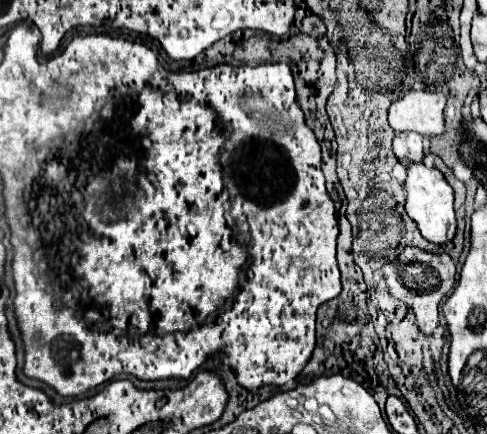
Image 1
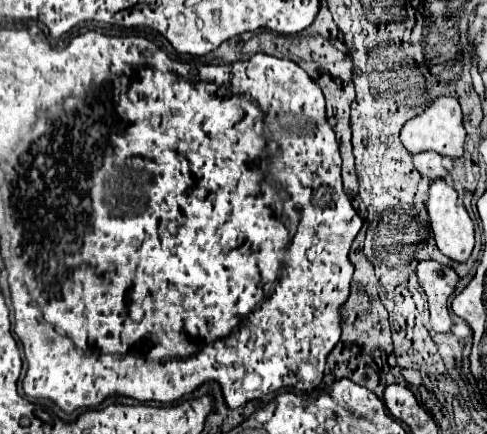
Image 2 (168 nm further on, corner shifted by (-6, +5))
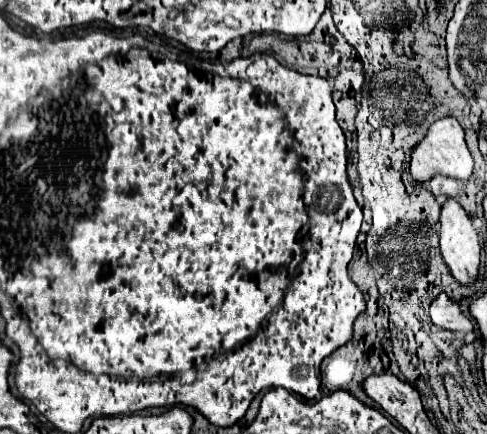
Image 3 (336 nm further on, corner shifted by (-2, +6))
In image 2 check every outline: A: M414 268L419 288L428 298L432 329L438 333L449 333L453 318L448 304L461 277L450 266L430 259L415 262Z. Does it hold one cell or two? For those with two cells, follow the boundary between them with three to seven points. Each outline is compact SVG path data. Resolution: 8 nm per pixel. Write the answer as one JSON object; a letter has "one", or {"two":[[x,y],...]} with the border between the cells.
{"A":"one"}

